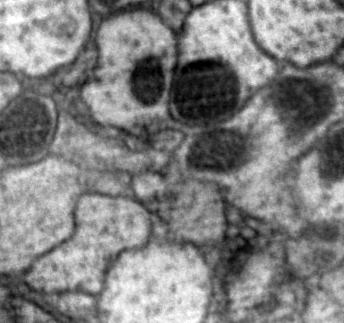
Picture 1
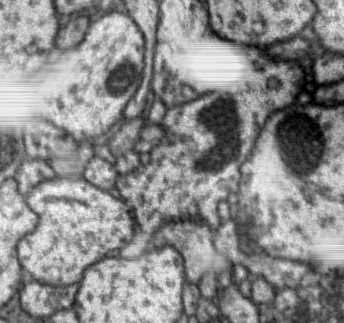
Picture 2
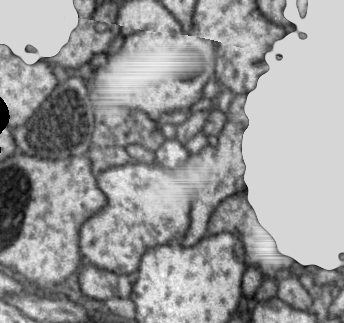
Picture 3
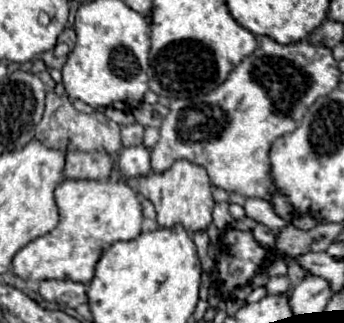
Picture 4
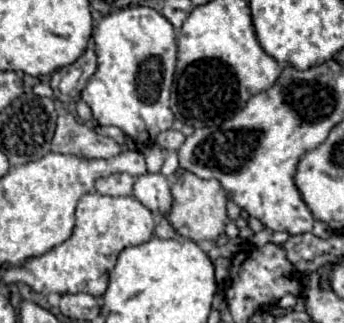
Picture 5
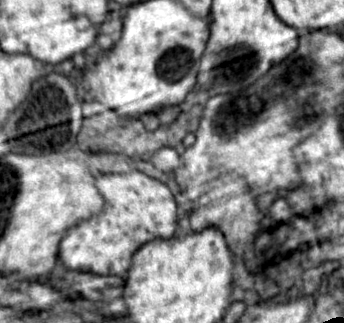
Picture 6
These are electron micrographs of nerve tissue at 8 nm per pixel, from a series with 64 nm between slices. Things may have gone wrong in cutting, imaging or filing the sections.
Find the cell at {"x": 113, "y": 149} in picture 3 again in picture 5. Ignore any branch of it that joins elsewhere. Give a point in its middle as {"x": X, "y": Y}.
{"x": 117, "y": 185}

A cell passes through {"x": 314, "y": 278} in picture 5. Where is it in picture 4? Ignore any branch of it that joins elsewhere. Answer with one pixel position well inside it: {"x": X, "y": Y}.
{"x": 308, "y": 300}

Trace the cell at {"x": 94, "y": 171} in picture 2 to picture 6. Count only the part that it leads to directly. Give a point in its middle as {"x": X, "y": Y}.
{"x": 167, "y": 160}

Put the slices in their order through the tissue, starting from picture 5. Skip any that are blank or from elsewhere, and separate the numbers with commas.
5, 1, 4, 6, 3, 2

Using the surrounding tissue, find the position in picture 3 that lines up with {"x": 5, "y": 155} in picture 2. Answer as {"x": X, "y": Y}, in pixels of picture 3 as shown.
{"x": 73, "y": 135}

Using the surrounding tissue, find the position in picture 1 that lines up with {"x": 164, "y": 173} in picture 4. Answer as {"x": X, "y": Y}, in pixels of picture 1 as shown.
{"x": 175, "y": 195}

